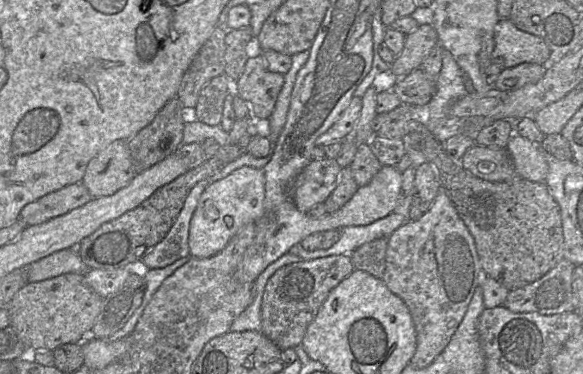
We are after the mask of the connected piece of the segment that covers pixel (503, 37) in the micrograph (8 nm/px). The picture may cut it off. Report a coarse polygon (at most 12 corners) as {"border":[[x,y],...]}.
{"border":[[505,18],[494,28],[491,61],[502,68],[548,65],[553,54],[541,37]]}

